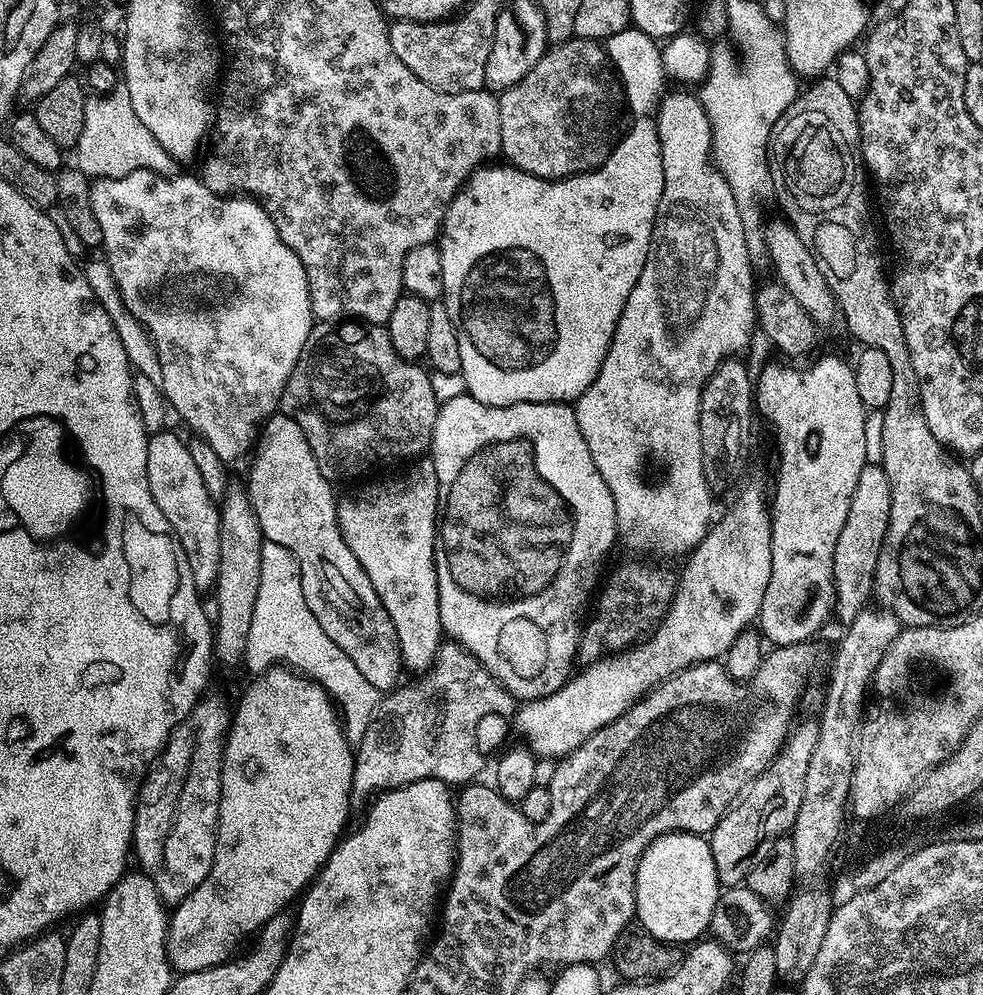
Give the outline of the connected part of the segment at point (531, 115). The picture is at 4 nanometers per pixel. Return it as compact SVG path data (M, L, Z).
M573 38L564 44L551 45L522 82L499 93L503 159L511 167L541 176L544 180L580 176L583 172L593 172L602 167L614 152L612 135L616 132L616 96L612 93L612 80L614 84L610 61L597 41Z

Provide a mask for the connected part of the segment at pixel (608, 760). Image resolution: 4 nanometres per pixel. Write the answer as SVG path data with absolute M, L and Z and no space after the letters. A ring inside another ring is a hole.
M807 643L791 644L785 648L773 647L758 666L758 674L745 686L731 680L723 663L720 662L694 664L691 668L675 672L669 680L663 680L648 695L637 700L614 722L590 734L590 738L586 738L582 746L575 748L557 763L554 778L547 785L550 790L550 814L546 814L546 818L542 818L542 822L537 824L527 820L519 807L506 797L500 796L495 787L487 788L486 785L480 784L481 782L469 782L463 785L459 789L460 796L458 792L454 800L456 810L454 867L446 895L442 900L442 915L439 917L438 931L434 939L442 940L443 935L444 940L448 940L448 948L452 948L456 956L460 956L460 952L464 952L464 944L460 944L460 940L468 940L468 936L448 936L448 932L464 932L464 928L472 928L472 932L476 932L476 928L480 928L484 936L472 936L468 952L472 952L472 948L480 948L476 940L484 940L484 948L492 948L492 952L552 952L550 970L568 968L571 964L596 966L599 965L599 960L604 960L607 956L609 959L625 935L624 927L630 922L633 923L636 915L636 871L646 849L667 832L711 833L712 827L724 817L733 801L743 793L754 778L758 778L758 774L762 774L762 770L766 770L766 766L770 766L770 762L780 752L780 747L792 724L790 716L800 687L804 684L804 675L808 672L808 647ZM504 936L508 936L508 944L512 944L512 948L504 948Z

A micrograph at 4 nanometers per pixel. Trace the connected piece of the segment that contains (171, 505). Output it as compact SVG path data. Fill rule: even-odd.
M163 430L149 437L147 444L147 482L150 483L150 492L154 497L154 502L158 503L158 508L170 522L179 541L182 542L183 549L186 550L187 561L190 562L191 574L198 588L204 586L211 587L217 578L218 562L220 561L220 513L219 507L208 494L202 477L198 474L198 469L188 450L188 445L184 440L180 440L170 430Z

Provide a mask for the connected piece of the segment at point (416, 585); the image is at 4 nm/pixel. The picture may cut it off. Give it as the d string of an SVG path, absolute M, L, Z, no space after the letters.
M417 459L409 468L412 469L405 480L368 488L353 500L341 499L336 517L340 520L346 546L350 546L354 558L358 558L370 582L374 582L374 590L382 606L386 606L390 622L394 622L403 667L420 674L431 668L442 643L436 581L436 525L440 499L432 459Z

